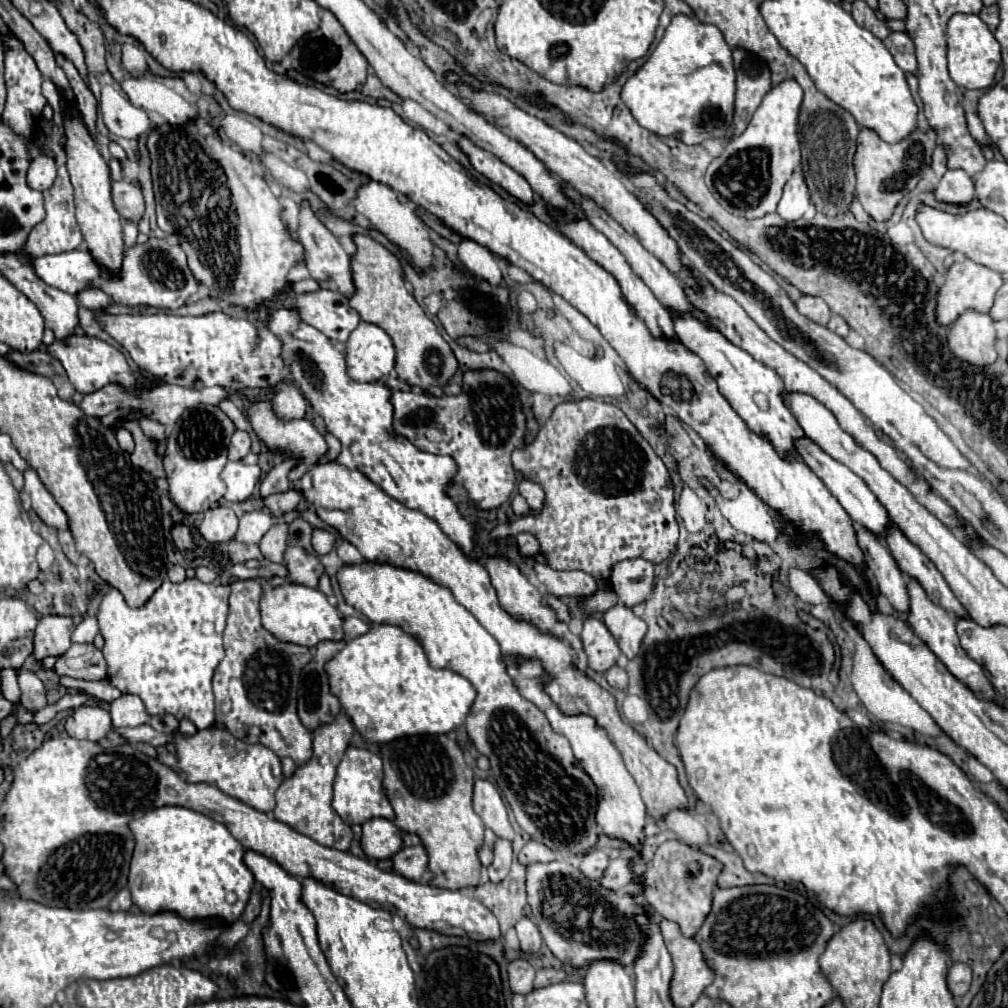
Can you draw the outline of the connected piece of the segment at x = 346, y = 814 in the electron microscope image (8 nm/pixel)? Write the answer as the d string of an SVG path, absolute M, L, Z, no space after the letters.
M348 747L338 769L336 769L336 781L334 781L334 801L332 807L334 811L342 817L344 823L348 825L362 825L368 819L374 817L384 817L384 819L394 819L392 805L388 801L388 795L382 787L382 759L366 749L356 749Z

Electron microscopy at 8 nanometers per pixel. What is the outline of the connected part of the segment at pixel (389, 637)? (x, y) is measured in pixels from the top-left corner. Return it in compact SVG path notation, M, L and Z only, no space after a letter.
M374 625L366 635L346 643L346 647L326 663L326 673L330 679L332 695L338 697L354 729L368 743L390 743L410 735L448 733L466 721L466 715L476 697L476 691L468 679L450 669L430 667L422 645L394 625Z

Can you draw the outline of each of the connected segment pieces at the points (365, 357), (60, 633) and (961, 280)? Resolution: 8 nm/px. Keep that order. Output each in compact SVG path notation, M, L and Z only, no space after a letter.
M360 323L346 341L346 373L358 383L376 383L394 369L394 345L388 333L372 323Z
M46 615L38 621L34 631L34 657L42 661L44 657L60 657L70 647L70 635L74 623L70 617Z
M970 259L954 261L946 273L946 283L940 287L936 297L936 323L942 327L950 327L968 309L988 313L990 305L994 303L994 293L1002 287L1002 283L1002 275L984 265L978 265Z

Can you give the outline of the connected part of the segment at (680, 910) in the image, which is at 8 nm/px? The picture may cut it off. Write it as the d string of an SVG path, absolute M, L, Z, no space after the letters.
M666 841L658 847L652 863L644 875L644 897L662 917L680 925L686 937L694 937L712 905L712 891L716 887L716 877L722 871L720 861L714 857L682 845L678 841Z

